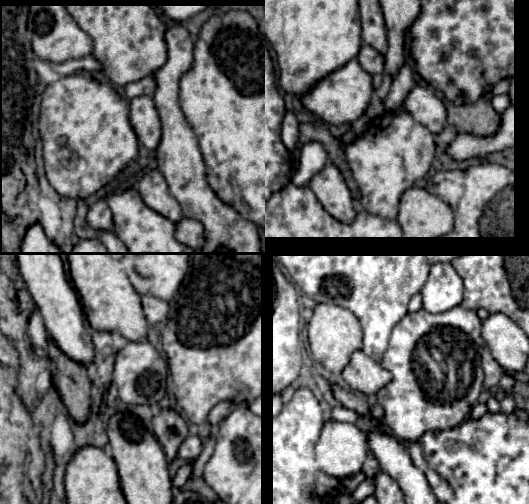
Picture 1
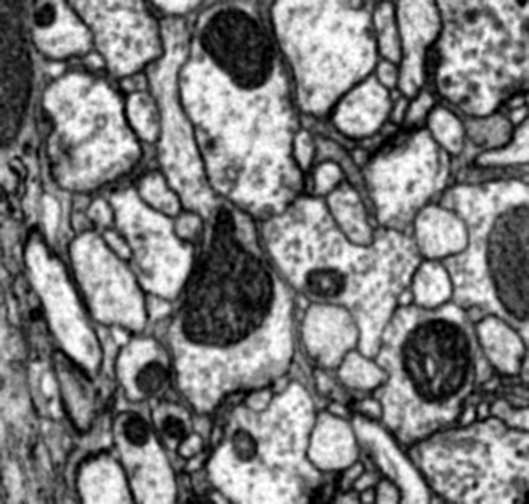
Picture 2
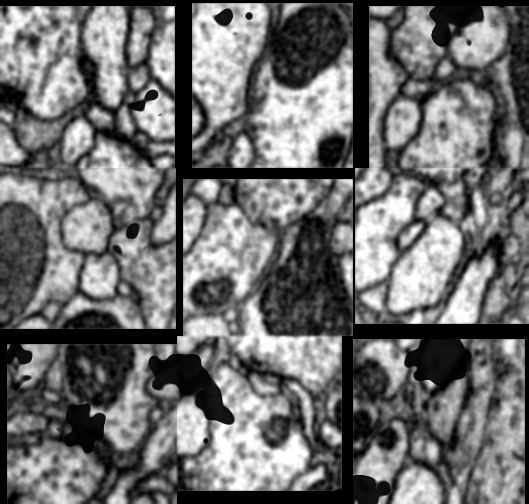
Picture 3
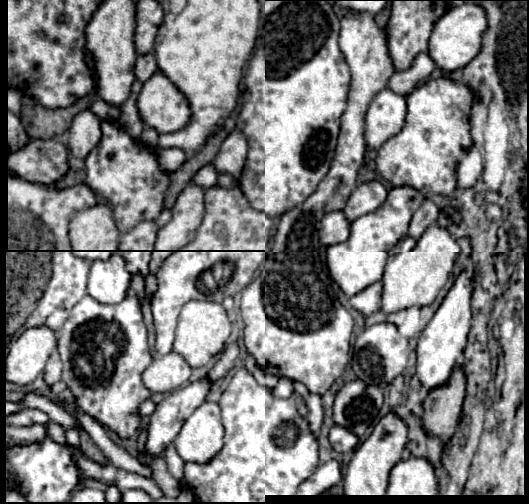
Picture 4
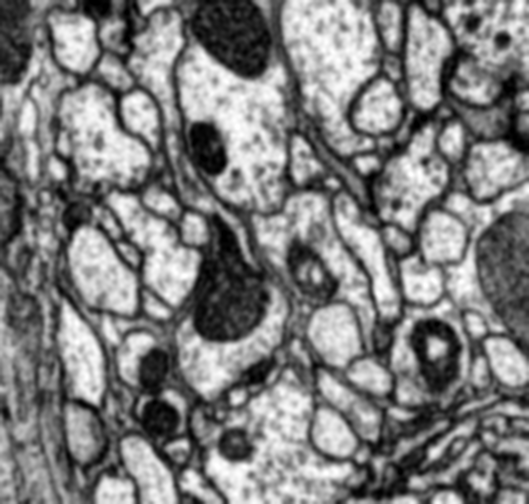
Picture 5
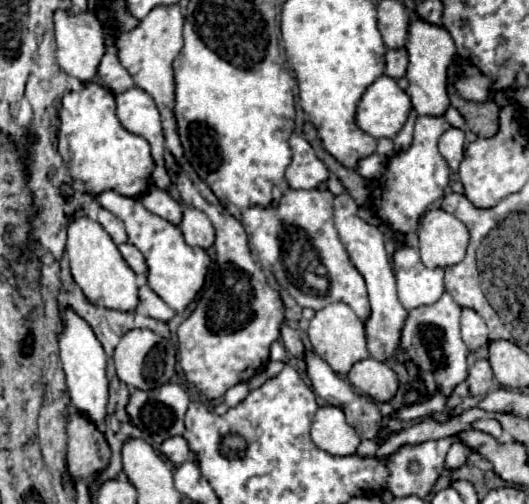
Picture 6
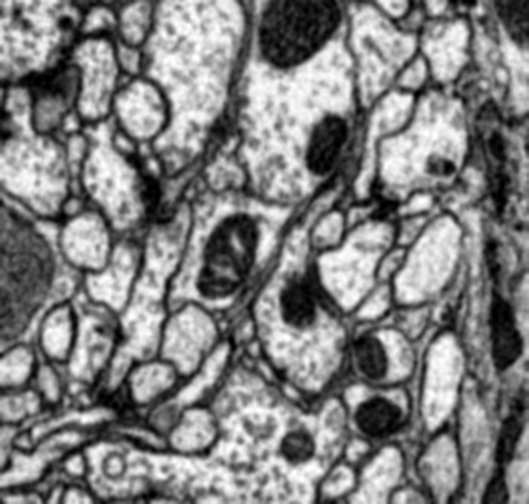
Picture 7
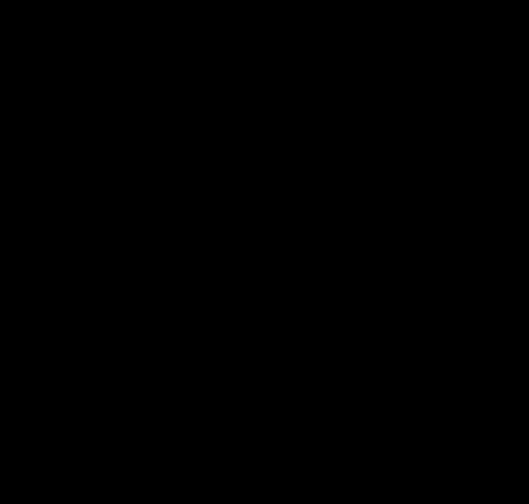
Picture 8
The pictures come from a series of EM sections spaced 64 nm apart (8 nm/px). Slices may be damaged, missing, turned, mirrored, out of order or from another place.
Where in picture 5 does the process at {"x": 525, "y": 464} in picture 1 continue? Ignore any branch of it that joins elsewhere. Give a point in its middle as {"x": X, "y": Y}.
{"x": 482, "y": 481}

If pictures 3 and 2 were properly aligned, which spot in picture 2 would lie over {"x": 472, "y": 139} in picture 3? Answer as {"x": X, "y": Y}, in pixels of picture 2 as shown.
{"x": 71, "y": 134}

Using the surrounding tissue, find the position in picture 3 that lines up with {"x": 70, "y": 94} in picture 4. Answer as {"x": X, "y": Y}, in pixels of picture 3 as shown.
{"x": 61, "y": 103}

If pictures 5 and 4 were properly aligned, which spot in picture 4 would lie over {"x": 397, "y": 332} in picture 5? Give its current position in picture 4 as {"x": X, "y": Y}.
{"x": 136, "y": 330}

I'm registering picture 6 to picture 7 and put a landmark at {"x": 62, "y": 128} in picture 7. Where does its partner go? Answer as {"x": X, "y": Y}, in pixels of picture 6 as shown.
{"x": 466, "y": 128}

